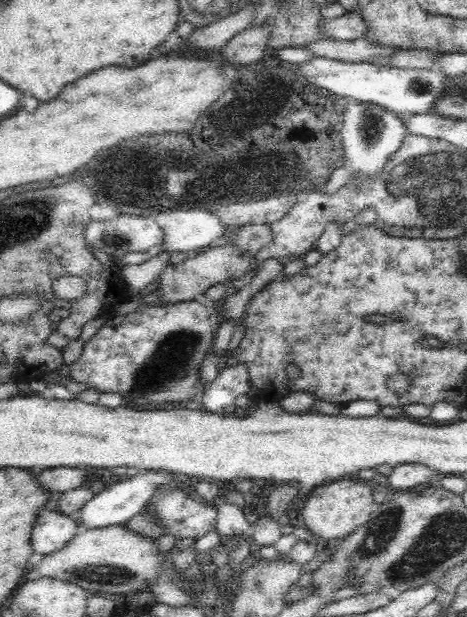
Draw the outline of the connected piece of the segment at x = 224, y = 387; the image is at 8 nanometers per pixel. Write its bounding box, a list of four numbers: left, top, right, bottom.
[201,361,258,414]

